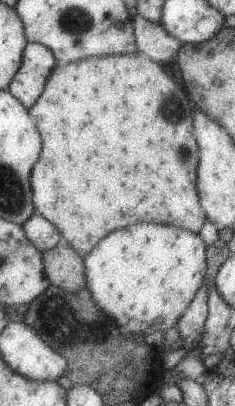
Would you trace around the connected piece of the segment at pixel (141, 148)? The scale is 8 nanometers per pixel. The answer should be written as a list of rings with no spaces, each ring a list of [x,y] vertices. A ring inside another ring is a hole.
[[[142,53],[89,57],[74,63],[57,64],[47,79],[39,100],[29,109],[43,141],[41,156],[34,164],[30,176],[36,213],[42,214],[55,228],[58,228],[64,243],[68,243],[80,255],[86,256],[96,247],[99,241],[110,235],[112,231],[134,225],[134,223],[154,221],[199,234],[203,223],[206,223],[207,217],[201,208],[197,188],[200,148],[198,142],[194,139],[194,135],[192,135],[192,131],[194,131],[192,109],[194,108],[195,105],[186,89],[178,87],[176,81],[164,71],[162,64],[144,57]]]

